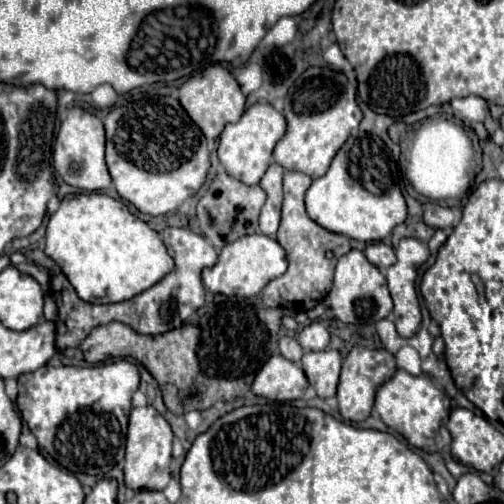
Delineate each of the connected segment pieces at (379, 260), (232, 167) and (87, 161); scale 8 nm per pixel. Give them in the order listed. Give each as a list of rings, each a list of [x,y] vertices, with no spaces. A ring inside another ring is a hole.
[[[384,242],[368,244],[366,250],[364,250],[364,254],[366,254],[366,258],[368,258],[376,268],[380,268],[380,272],[386,272],[386,268],[392,266],[394,260],[396,260],[392,246],[388,246],[388,244],[384,244]]]
[[[256,102],[242,114],[242,118],[236,124],[228,124],[224,128],[224,132],[220,134],[218,158],[224,164],[226,172],[236,180],[242,180],[244,184],[258,184],[266,168],[270,166],[276,142],[284,136],[284,132],[286,132],[286,118],[282,116],[282,112],[278,112],[272,104]]]
[[[74,106],[68,110],[68,118],[60,126],[60,132],[56,136],[56,148],[54,148],[54,168],[64,178],[66,184],[86,192],[104,190],[112,184],[110,172],[106,168],[106,160],[104,160],[102,128],[104,128],[102,120],[86,112],[84,108]]]

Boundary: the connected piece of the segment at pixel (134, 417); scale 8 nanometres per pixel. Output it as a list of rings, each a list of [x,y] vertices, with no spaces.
[[[134,406],[130,414],[130,426],[126,434],[126,466],[124,480],[126,486],[134,488],[158,488],[164,490],[170,482],[170,452],[172,452],[172,428],[164,416],[160,416],[152,406]]]

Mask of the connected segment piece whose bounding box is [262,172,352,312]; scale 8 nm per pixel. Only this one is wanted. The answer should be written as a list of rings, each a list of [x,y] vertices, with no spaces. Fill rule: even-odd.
[[[286,172],[286,176],[284,176],[282,222],[280,222],[278,238],[276,240],[286,250],[290,266],[288,266],[288,270],[280,278],[274,278],[272,282],[268,282],[264,286],[262,300],[264,300],[264,304],[268,308],[288,308],[288,310],[294,310],[294,312],[298,312],[298,310],[312,310],[316,304],[320,304],[326,298],[326,294],[332,288],[336,260],[352,250],[350,238],[322,228],[320,224],[316,224],[306,214],[304,194],[310,188],[310,184],[312,184],[312,178],[308,174],[302,174],[302,172]],[[326,250],[334,252],[332,260],[324,258]]]

